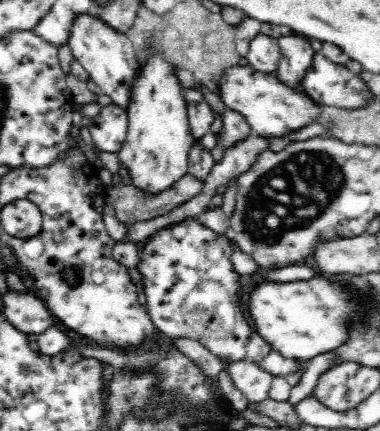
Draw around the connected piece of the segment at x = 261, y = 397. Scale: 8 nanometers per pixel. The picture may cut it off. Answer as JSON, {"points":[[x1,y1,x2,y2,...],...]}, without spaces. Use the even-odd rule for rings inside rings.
{"points":[[245,357,231,361,228,373,235,388,249,400,249,405,259,405,270,399,269,393,275,376,263,369,256,359]]}

